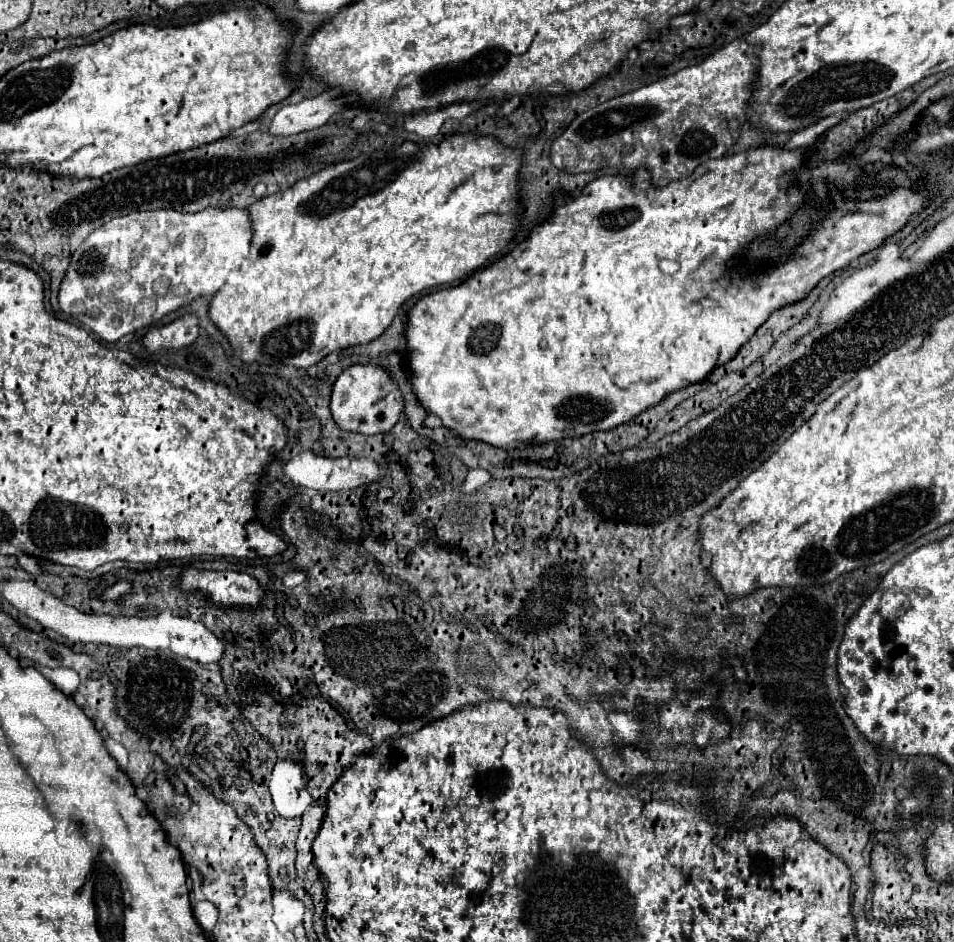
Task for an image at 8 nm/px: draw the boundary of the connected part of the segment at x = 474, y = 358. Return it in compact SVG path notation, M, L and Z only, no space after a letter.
M759 147L749 153L725 155L721 159L713 159L709 163L699 165L691 177L673 181L667 187L651 187L649 173L645 169L639 169L631 179L617 177L617 175L603 175L599 179L593 179L591 183L585 185L579 197L571 197L563 191L557 191L555 193L557 209L553 209L553 213L547 219L539 221L531 229L529 237L517 243L515 249L511 249L510 252L474 272L457 285L421 297L409 309L403 337L407 343L407 365L413 373L413 391L417 391L417 399L421 401L425 411L429 411L431 415L437 415L445 423L445 427L455 431L459 437L477 439L477 441L489 443L505 451L515 451L523 445L529 447L533 443L549 443L549 441L559 441L563 437L575 437L575 435L585 435L593 431L609 431L621 423L627 423L629 419L635 419L641 411L657 405L665 395L685 385L703 381L715 367L733 359L739 347L751 339L753 331L757 331L757 327L765 323L765 319L773 311L777 311L779 307L787 303L801 301L805 295L811 293L811 289L823 277L835 273L837 269L847 267L859 255L879 247L889 235L897 233L909 221L911 215L919 213L923 205L927 205L931 196L929 190L925 190L925 195L921 195L911 189L899 187L899 189L893 189L887 197L881 197L877 201L849 201L845 200L842 193L833 187L830 195L833 203L822 206L828 208L828 211L823 214L821 225L811 233L811 237L807 237L799 247L796 247L794 254L797 254L797 257L785 259L784 256L783 261L771 267L769 271L757 277L745 279L737 271L729 269L725 263L733 255L737 255L741 247L753 241L757 235L773 233L805 201L807 189L801 185L807 185L809 171L803 167L803 151L805 149L785 151L777 147Z

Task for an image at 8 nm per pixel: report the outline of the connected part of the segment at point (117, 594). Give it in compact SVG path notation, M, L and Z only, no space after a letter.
M119 579L119 581L115 581L113 585L109 585L109 587L101 593L101 599L103 599L103 601L117 601L117 599L121 599L123 595L129 595L129 591L133 589L131 585L133 585L133 581L129 581L129 579Z

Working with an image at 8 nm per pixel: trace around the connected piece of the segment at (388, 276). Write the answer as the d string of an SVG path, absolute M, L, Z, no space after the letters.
M453 135L445 139L441 145L419 145L413 141L405 141L399 147L375 151L371 155L361 155L353 161L343 161L331 165L327 169L317 171L309 179L297 181L287 191L277 195L259 199L249 207L249 219L253 227L253 239L249 241L249 251L241 265L227 277L227 281L213 293L209 299L209 319L215 327L225 335L229 345L233 347L233 355L243 363L259 363L259 365L291 365L307 369L327 357L333 351L343 351L355 345L369 343L377 339L393 321L397 309L409 297L421 293L423 289L431 289L443 283L451 283L469 275L473 269L481 267L491 255L501 251L509 239L513 237L517 225L517 173L521 167L521 151L509 151L499 145L495 139L471 135Z

